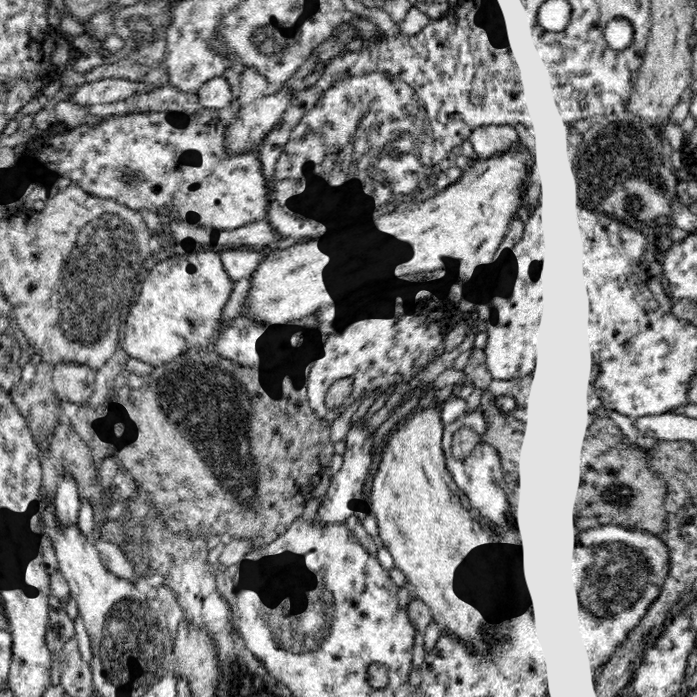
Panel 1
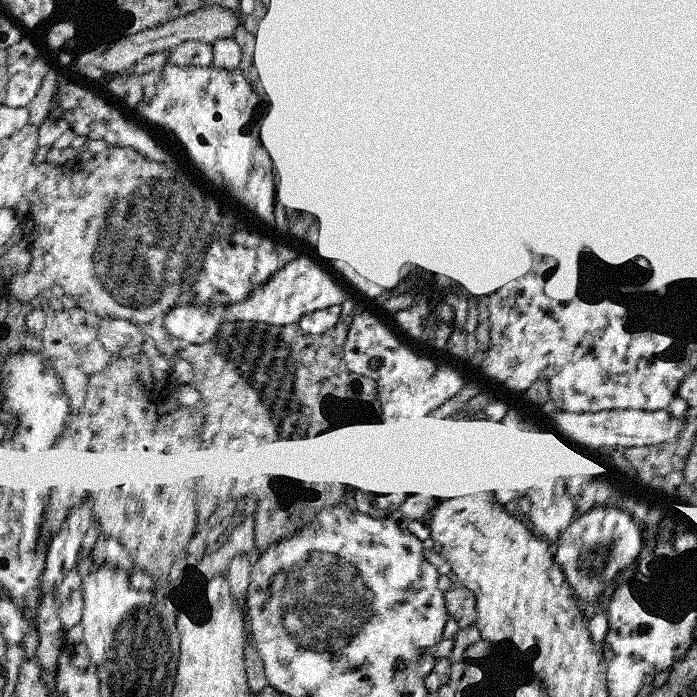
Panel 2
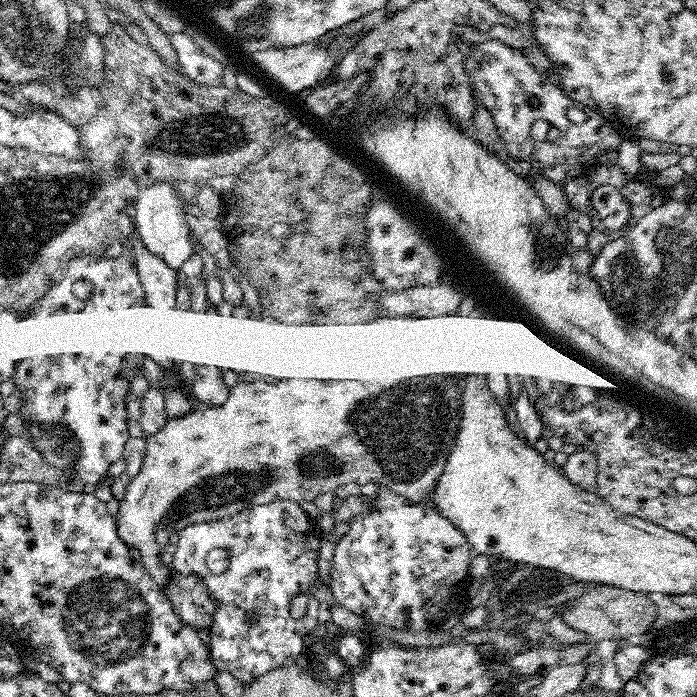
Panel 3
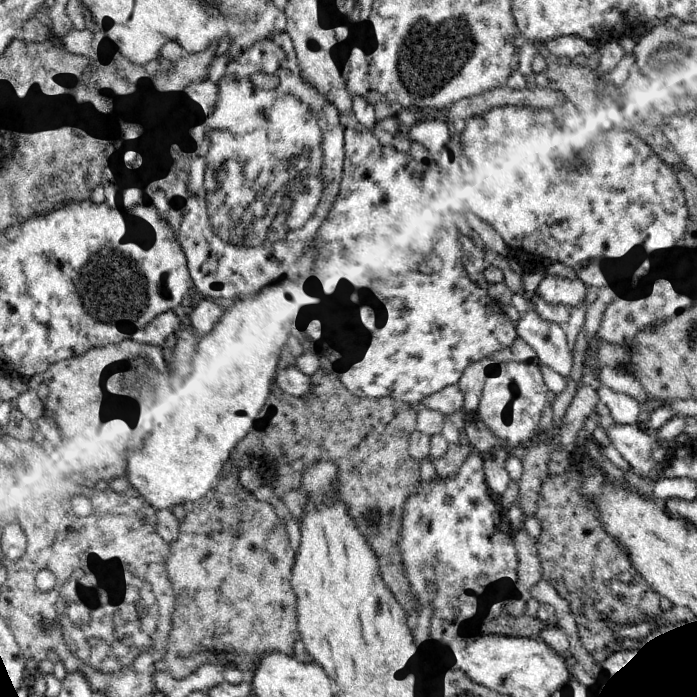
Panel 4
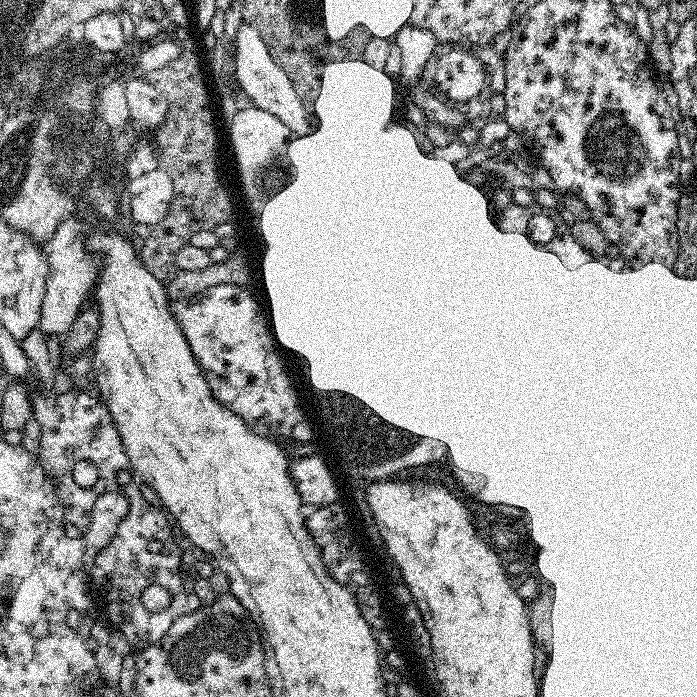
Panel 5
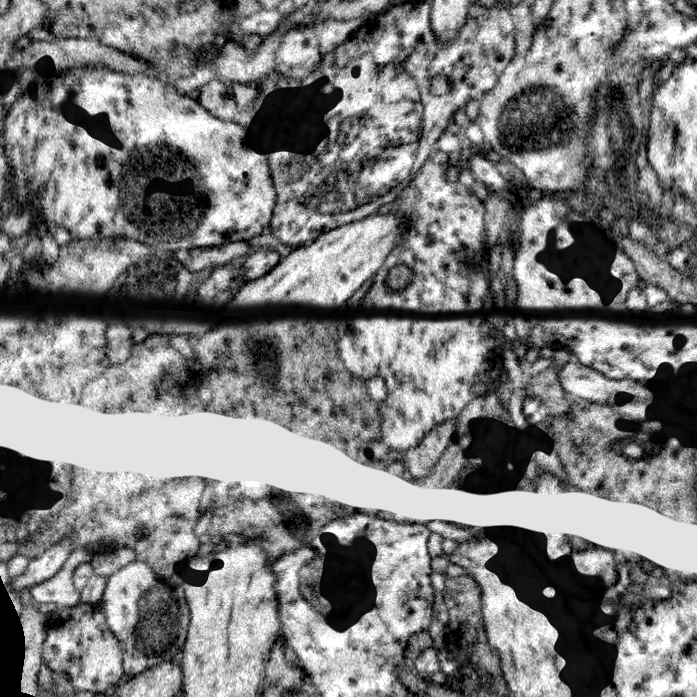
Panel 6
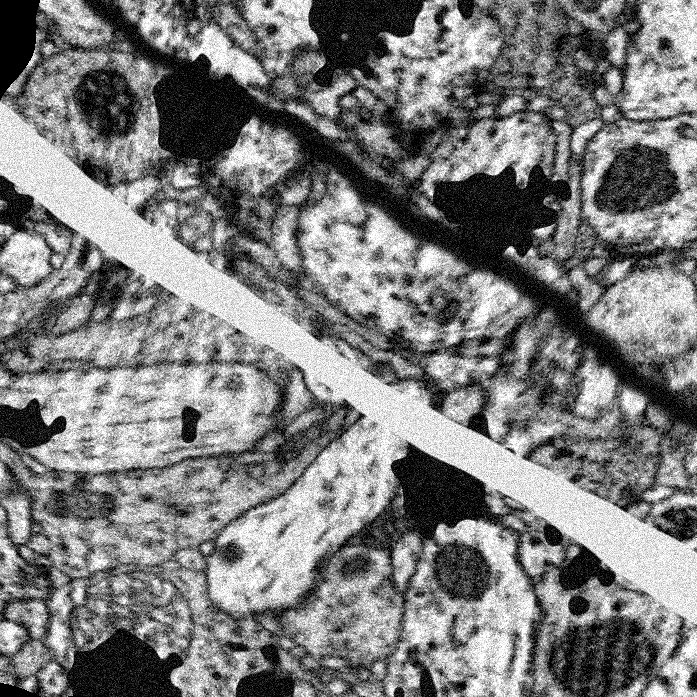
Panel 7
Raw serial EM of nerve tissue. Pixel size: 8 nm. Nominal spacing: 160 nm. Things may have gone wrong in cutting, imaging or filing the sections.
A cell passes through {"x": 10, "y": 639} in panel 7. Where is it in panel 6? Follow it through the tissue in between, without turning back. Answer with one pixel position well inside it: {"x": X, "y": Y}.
{"x": 43, "y": 567}

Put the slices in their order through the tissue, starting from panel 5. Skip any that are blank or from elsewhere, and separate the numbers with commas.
5, 3, 1, 2, 6, 4, 7

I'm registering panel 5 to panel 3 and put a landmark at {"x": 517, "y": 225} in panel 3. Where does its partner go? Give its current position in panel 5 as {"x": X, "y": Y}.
{"x": 186, "y": 497}

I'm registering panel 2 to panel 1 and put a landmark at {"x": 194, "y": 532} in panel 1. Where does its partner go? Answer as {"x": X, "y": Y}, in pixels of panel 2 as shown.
{"x": 221, "y": 482}

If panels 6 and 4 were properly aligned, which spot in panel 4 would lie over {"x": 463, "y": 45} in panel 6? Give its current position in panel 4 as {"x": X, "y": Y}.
{"x": 331, "y": 37}

